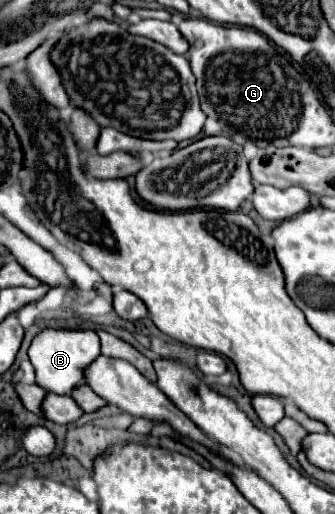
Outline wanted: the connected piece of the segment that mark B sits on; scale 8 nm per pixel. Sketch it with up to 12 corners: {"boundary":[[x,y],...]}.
{"boundary":[[44,329],[28,349],[36,383],[68,395],[100,357],[94,331]]}

